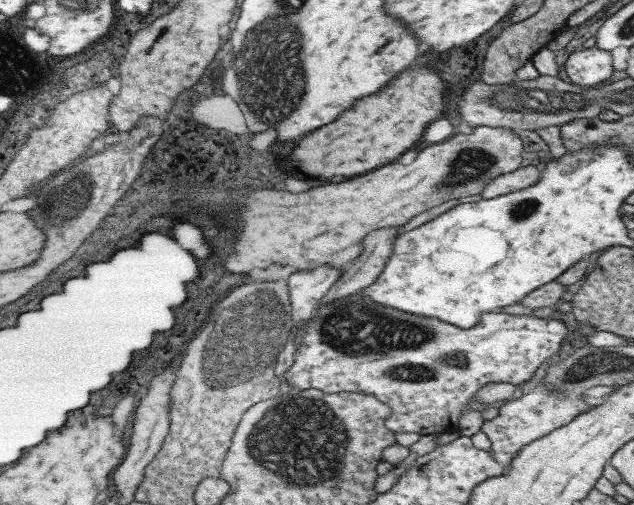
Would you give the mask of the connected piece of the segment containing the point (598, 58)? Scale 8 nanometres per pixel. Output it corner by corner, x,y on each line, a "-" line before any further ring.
595,47
572,51
564,62
563,69
577,86
597,85
613,73
610,52

